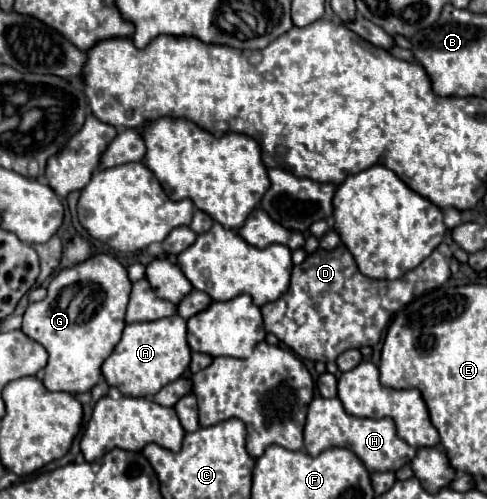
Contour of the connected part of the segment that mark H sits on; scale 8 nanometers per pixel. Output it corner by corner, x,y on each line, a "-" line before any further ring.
320,395
310,403
310,409
308,409
308,419
306,419
306,427
304,427
304,447
312,457
320,455
322,451
326,451
330,447
346,447
362,459
362,463
366,465
366,469
370,473
398,471
400,467
410,463
416,455
416,449
410,447
406,441
402,441
396,435
396,425
392,419
388,419
388,417
360,419
360,417
346,413
340,399
326,399

